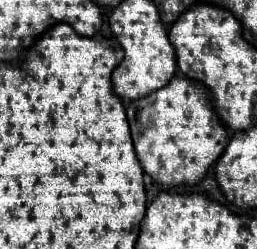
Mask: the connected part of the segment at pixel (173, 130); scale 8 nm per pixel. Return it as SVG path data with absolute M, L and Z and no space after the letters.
M176 76L162 90L130 102L126 114L136 156L156 184L198 184L230 142L230 132L224 132L224 126L220 126L208 90L184 76Z

